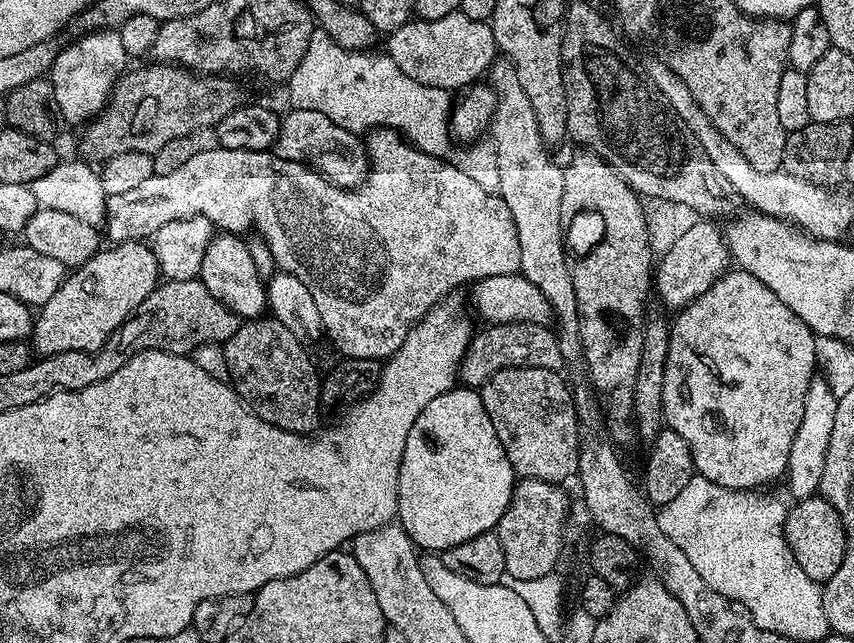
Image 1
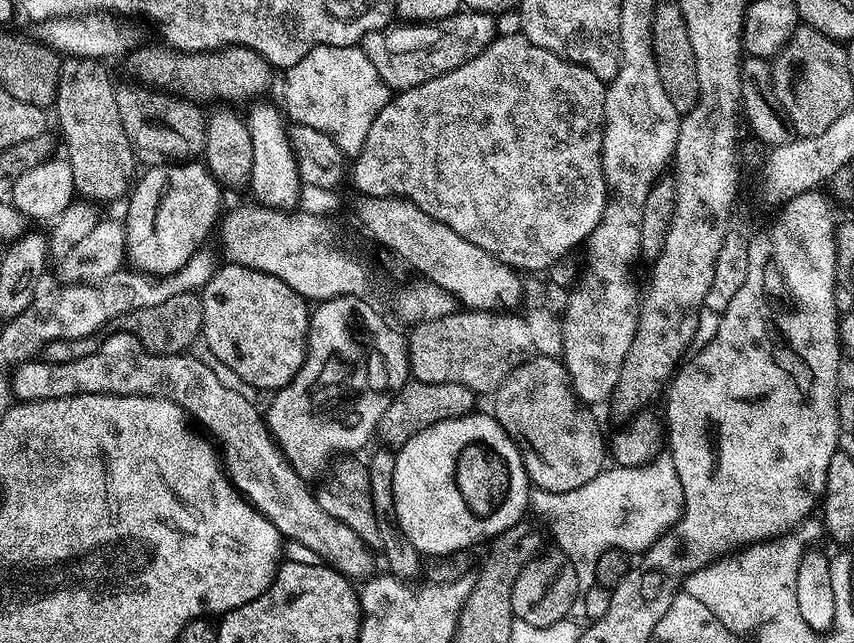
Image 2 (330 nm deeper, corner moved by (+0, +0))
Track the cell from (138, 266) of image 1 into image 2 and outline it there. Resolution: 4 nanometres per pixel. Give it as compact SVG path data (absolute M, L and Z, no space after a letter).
M200 162L158 164L147 171L135 181L127 197L128 213L122 216L124 251L127 263L135 271L169 276L182 270L194 253L205 247L204 239L211 232L213 235L222 216L222 189Z

